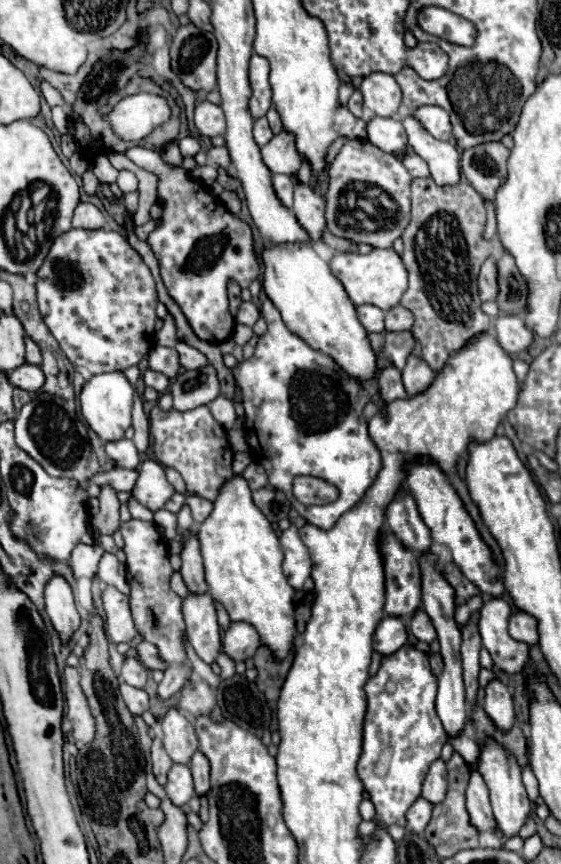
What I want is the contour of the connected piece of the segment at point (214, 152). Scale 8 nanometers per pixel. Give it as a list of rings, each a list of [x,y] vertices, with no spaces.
[[[210,147],[206,153],[208,153],[208,157],[210,157],[216,165],[220,165],[220,167],[228,167],[228,165],[230,165],[230,157],[228,157],[226,147]]]

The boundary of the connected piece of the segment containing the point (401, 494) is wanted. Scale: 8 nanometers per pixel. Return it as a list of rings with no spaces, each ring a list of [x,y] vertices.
[[[400,487],[386,507],[386,525],[400,539],[400,543],[416,553],[430,549],[430,529],[418,515],[412,495]]]

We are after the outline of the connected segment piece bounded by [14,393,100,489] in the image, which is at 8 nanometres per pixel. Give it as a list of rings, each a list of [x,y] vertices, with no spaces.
[[[38,393],[38,401],[22,405],[14,423],[18,447],[22,447],[32,459],[36,459],[46,473],[50,473],[52,477],[74,479],[78,481],[80,489],[88,489],[90,477],[96,475],[100,467],[88,467],[92,457],[90,441],[86,441],[88,429],[68,407],[68,401],[54,401],[54,395]]]

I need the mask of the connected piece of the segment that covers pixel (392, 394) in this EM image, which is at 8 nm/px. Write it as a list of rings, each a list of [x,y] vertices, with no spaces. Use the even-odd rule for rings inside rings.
[[[384,367],[378,375],[378,385],[380,385],[380,397],[390,403],[394,399],[404,399],[408,397],[404,385],[402,385],[402,377],[400,371],[396,367]]]

